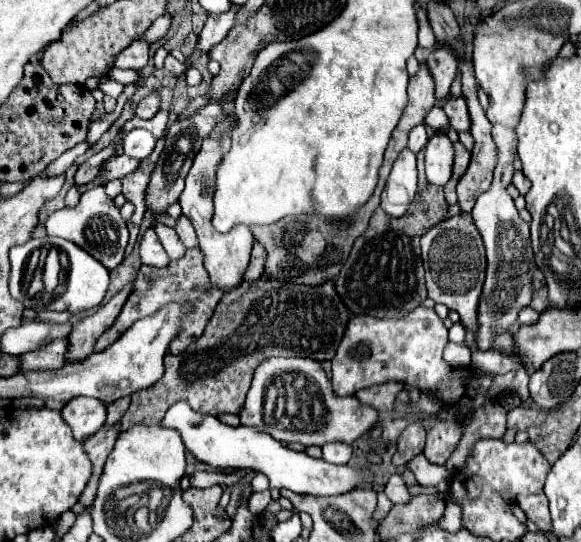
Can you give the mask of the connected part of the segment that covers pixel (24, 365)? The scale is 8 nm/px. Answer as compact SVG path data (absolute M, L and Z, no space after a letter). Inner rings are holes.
M54 340L46 348L26 352L20 356L20 374L24 372L36 372L36 370L58 370L64 366L64 354L68 348L68 340Z

